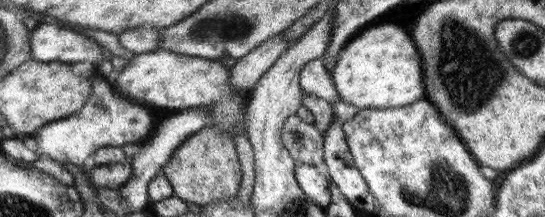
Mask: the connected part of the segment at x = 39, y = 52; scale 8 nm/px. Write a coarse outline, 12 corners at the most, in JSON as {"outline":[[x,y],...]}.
{"outline":[[54,24],[30,31],[44,63],[99,64],[100,44]]}

